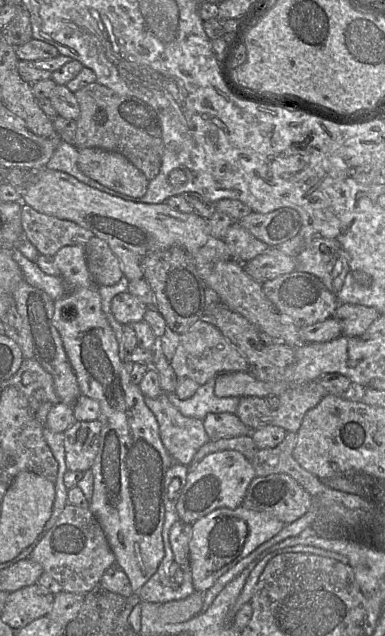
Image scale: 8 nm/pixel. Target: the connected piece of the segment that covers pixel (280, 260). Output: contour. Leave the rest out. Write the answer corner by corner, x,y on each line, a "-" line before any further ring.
269,248
261,255
243,264
245,272
255,281
263,284
278,276
296,270
294,259
277,248

